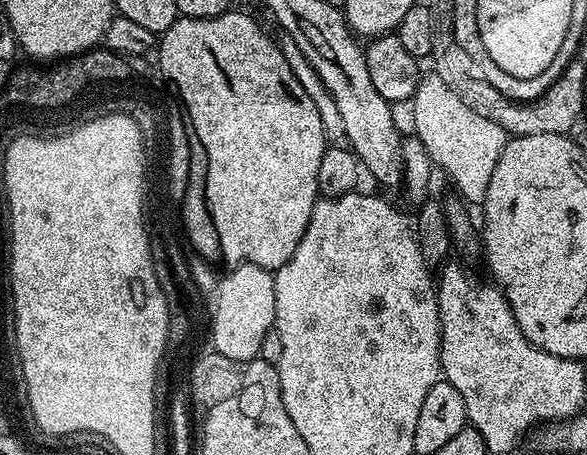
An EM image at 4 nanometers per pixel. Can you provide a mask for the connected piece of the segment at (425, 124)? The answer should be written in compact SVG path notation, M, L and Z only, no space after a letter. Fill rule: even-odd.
M435 74L422 75L411 107L413 124L417 127L416 139L425 147L430 161L449 175L450 182L457 187L456 195L462 201L480 205L487 194L491 174L495 174L495 162L499 162L507 143L503 126L495 126L495 122L479 118L471 106L463 106L463 102L459 102L459 94L455 94L455 90Z

